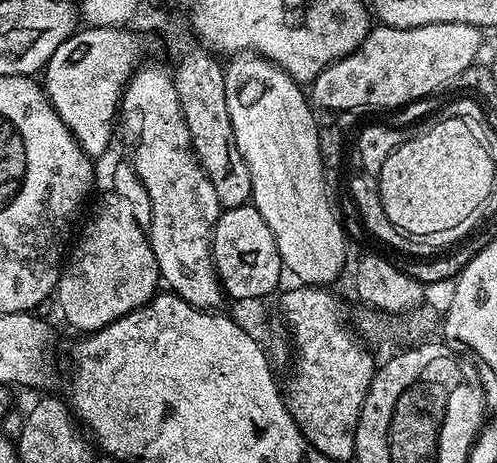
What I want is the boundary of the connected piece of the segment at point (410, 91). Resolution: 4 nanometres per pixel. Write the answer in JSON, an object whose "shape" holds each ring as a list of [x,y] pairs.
{"shape":[[[434,23],[409,29],[377,24],[369,28],[366,39],[353,53],[327,65],[310,82],[311,104],[317,110],[360,109],[363,105],[396,109],[419,97],[428,97],[435,89],[445,88],[456,75],[477,64],[480,34],[479,28],[466,23]]]}

